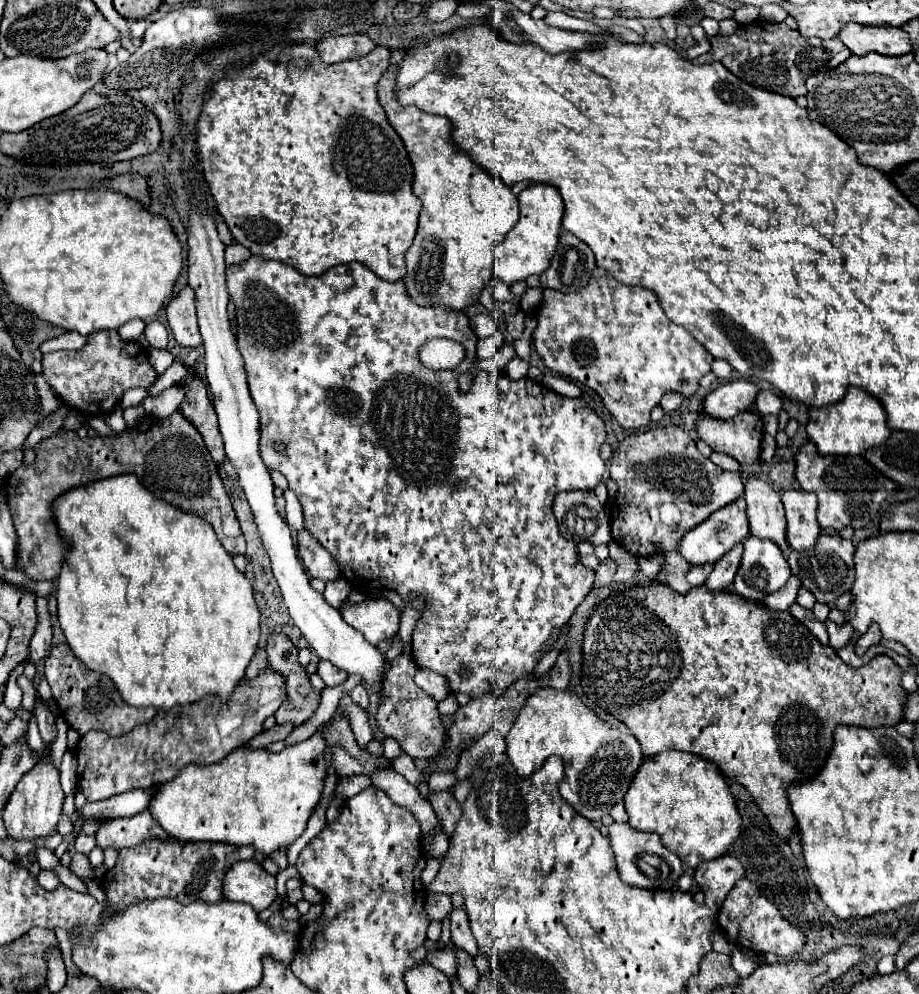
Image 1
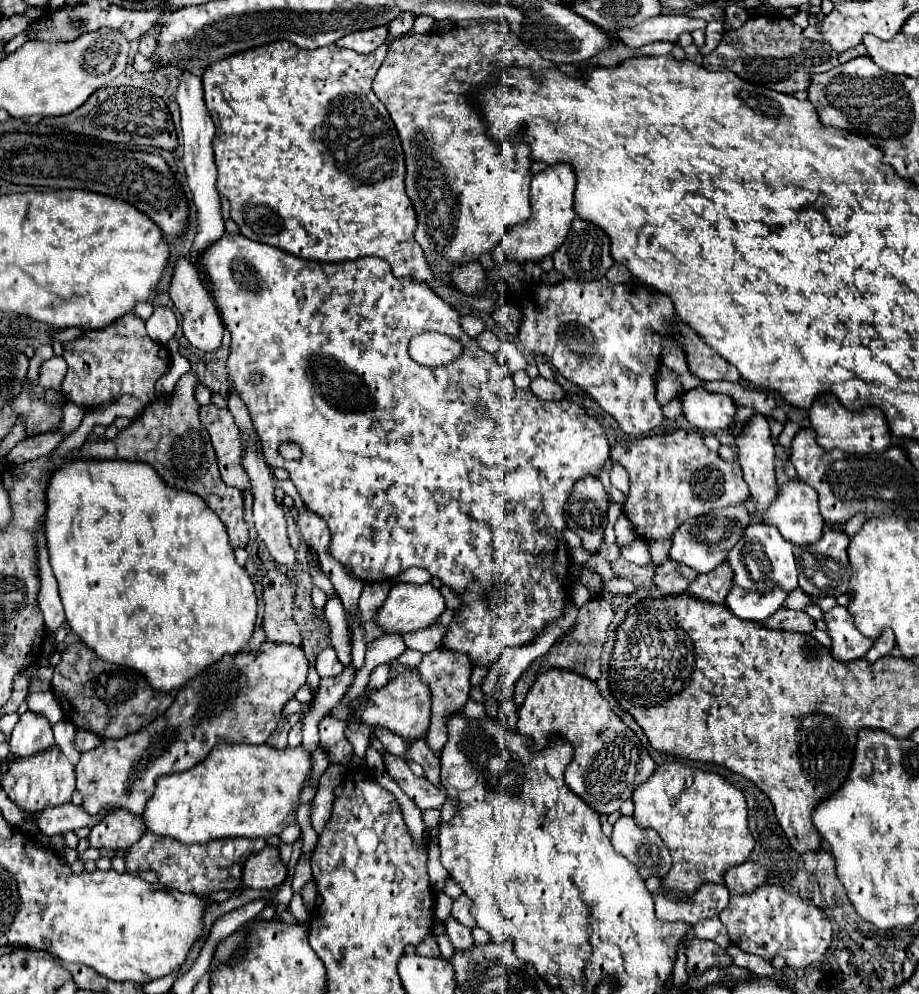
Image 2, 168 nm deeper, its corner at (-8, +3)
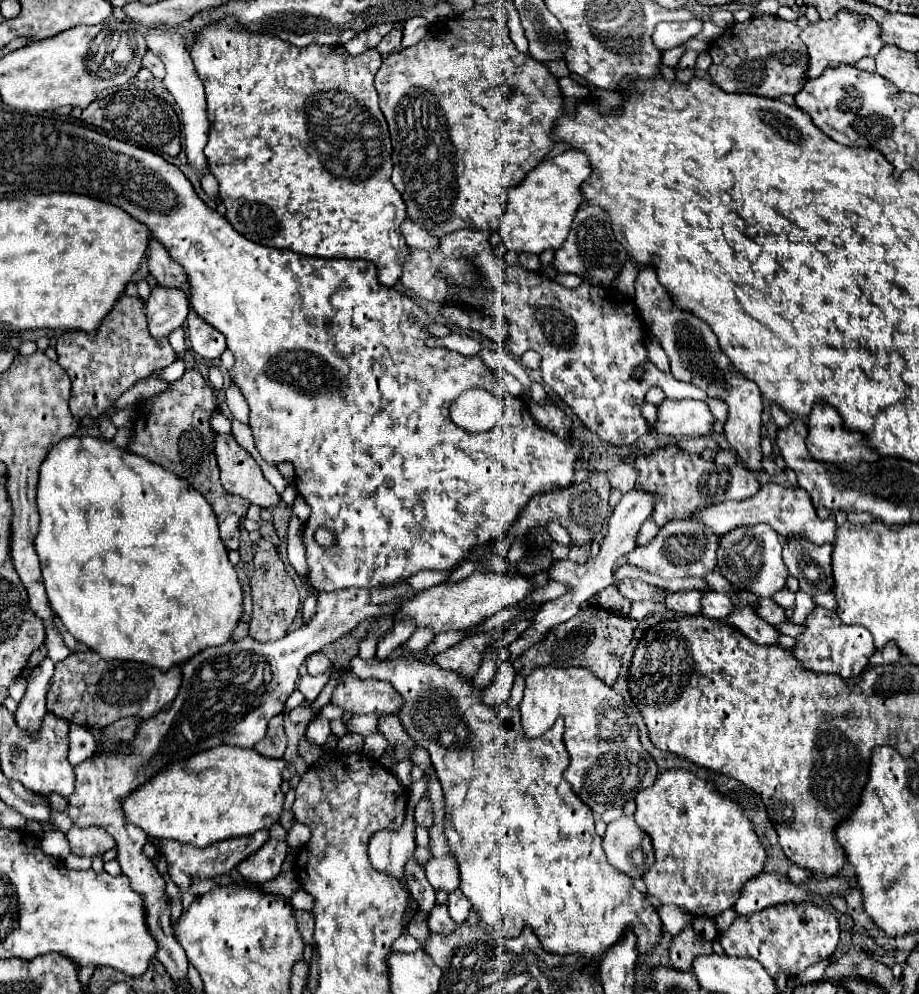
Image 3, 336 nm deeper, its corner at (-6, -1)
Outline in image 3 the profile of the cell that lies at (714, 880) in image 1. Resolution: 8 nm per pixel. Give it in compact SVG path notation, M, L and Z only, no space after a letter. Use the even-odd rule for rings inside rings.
M762 871L760 875L752 877L750 881L744 883L744 887L740 889L740 897L734 905L734 911L738 915L750 915L750 913L756 913L756 911L762 911L766 907L772 907L772 905L778 905L778 903L800 903L800 901L822 901L828 893L838 893L838 895L844 895L846 893L846 881L842 877L828 877L828 879L816 879L808 885L794 885L790 879L786 877L780 877L780 875L774 875L774 873L766 873Z

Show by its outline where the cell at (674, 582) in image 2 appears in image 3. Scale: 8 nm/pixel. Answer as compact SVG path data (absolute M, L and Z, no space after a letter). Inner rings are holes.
M624 579L618 583L618 587L628 601L666 601L668 597L668 589L638 579Z

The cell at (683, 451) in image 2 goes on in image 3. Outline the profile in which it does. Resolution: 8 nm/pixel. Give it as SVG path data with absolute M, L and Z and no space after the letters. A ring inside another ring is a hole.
M676 445L656 447L642 455L628 455L622 461L638 471L634 489L656 495L652 521L658 527L664 527L672 519L692 517L696 509L706 509L722 501L748 499L760 489L758 479L744 465L716 465L716 461L706 461L702 455L692 455Z

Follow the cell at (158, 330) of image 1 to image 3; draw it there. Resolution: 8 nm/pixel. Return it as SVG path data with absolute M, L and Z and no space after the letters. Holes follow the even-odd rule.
M154 287L146 303L148 331L154 339L168 337L188 317L188 297L180 289Z

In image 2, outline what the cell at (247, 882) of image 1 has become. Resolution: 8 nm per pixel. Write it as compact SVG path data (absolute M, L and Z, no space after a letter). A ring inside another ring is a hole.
M266 847L246 859L242 869L242 883L250 889L272 889L286 877L286 867L280 859L278 847Z

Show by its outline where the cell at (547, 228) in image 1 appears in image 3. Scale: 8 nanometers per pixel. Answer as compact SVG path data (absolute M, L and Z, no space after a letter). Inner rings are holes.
M564 151L554 159L542 161L532 169L526 179L508 191L508 209L502 217L502 243L508 251L522 253L542 253L546 249L560 249L568 237L572 219L582 203L580 185L590 175L590 161L580 151Z

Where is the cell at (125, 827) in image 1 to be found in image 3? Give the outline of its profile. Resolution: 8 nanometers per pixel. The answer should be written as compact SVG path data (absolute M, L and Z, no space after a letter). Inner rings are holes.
M72 827L66 835L72 853L76 855L86 855L86 857L98 857L110 849L116 847L116 841L112 839L110 833L106 833L100 827Z

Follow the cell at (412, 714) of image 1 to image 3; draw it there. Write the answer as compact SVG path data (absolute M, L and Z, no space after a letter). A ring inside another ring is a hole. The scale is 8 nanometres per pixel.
M344 671L332 695L332 703L352 715L372 713L376 717L384 717L398 715L404 705L404 699L388 681L356 679L348 677Z

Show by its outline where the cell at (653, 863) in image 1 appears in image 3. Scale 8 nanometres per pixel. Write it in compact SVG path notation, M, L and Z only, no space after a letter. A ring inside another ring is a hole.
M624 815L608 823L602 847L608 863L632 879L640 879L656 861L650 835L636 825L634 817Z

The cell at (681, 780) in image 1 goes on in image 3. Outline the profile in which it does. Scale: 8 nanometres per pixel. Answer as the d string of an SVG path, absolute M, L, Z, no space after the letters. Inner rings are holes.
M668 769L662 771L656 783L636 795L636 813L634 819L642 831L652 837L656 851L656 865L644 875L648 893L658 897L662 905L678 905L694 915L716 915L730 907L738 897L744 881L756 877L764 869L764 847L760 845L752 823L746 819L742 809L732 803L728 797L720 795L714 785L698 779L686 769Z

